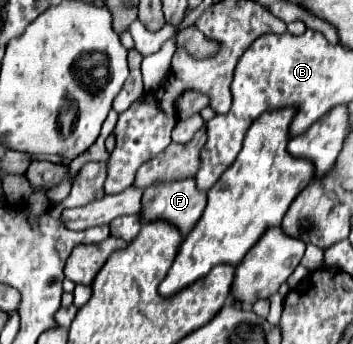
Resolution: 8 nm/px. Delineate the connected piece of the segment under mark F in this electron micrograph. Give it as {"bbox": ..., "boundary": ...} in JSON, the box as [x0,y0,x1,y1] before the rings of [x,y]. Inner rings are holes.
{"bbox":[143,179,207,237],"boundary":[[[177,179],[153,183],[143,193],[143,221],[167,219],[181,229],[183,237],[201,219],[207,205],[207,193],[197,189],[195,179]]]}

